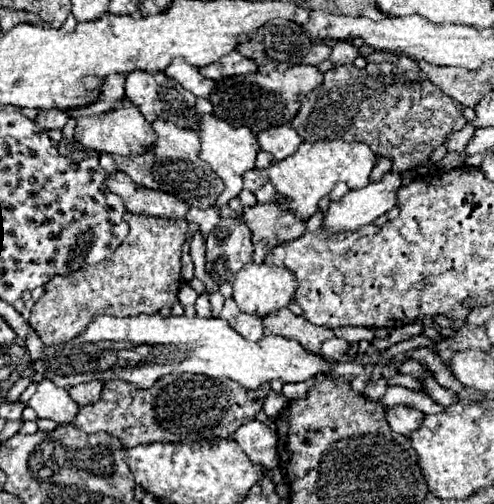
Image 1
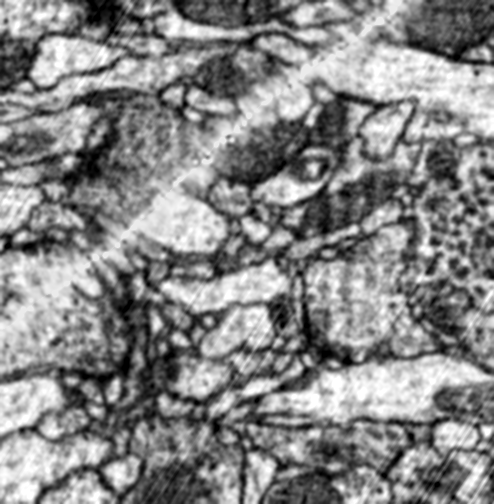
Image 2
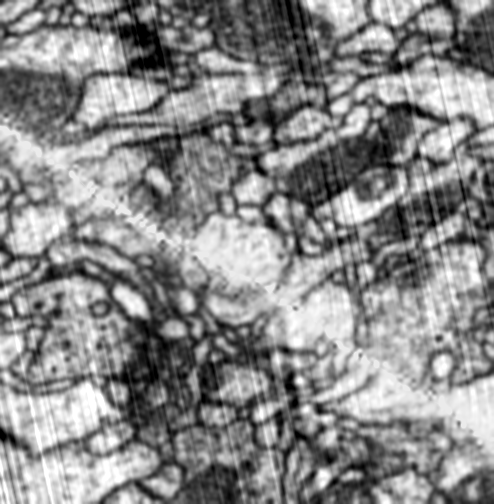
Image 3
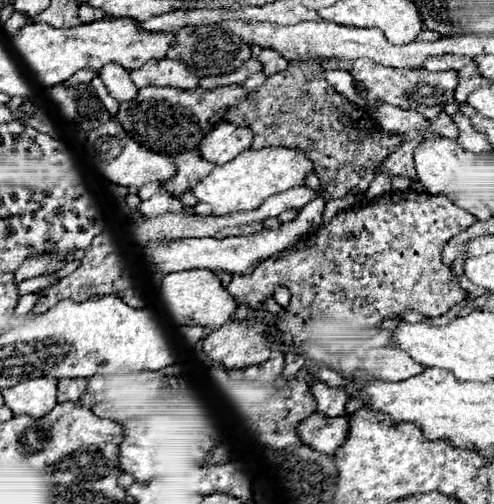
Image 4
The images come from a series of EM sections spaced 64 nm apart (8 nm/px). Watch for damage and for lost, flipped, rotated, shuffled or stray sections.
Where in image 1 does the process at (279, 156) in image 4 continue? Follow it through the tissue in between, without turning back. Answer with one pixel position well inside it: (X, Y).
(311, 173)

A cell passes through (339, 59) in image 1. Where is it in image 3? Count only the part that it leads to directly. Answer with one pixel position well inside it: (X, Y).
(223, 134)

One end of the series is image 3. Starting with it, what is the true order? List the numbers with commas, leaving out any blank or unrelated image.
3, 2, 4, 1

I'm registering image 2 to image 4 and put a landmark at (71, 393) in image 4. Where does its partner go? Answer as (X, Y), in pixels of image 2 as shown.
(418, 438)

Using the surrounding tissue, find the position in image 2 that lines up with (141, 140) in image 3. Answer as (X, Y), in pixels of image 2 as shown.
(102, 101)

